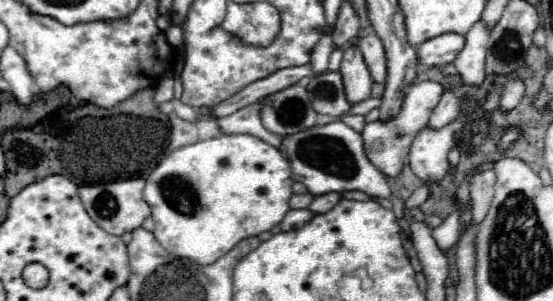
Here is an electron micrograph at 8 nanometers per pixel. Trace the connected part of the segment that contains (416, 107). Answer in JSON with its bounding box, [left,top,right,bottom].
[362,81,446,177]

